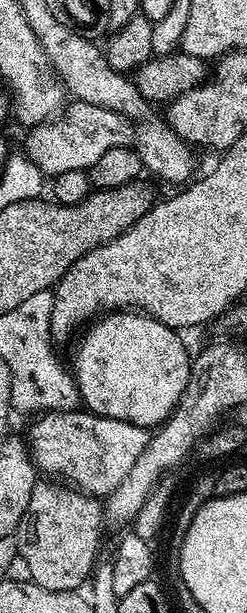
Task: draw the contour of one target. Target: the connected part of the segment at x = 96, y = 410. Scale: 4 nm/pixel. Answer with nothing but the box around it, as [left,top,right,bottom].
[73,313,191,429]

